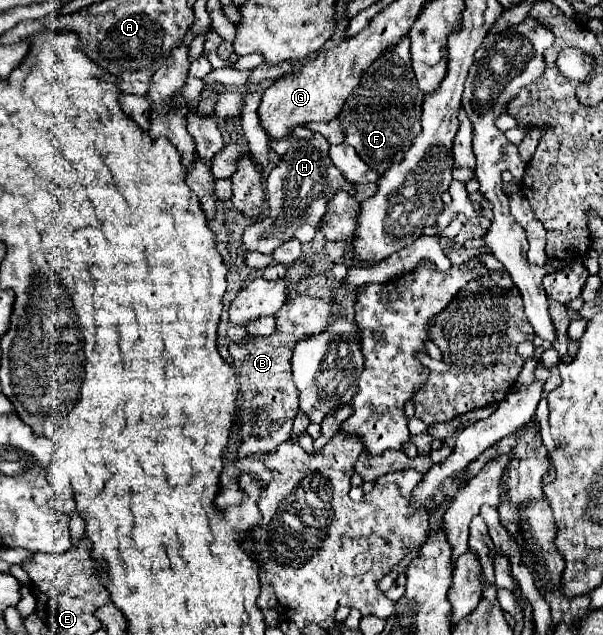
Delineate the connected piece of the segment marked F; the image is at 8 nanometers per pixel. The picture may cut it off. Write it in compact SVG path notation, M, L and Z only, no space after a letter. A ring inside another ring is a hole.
M405 33L399 43L385 49L383 55L379 55L379 59L375 59L375 63L363 71L359 85L351 91L343 111L337 117L347 133L343 143L355 147L359 157L373 171L377 171L379 177L383 177L393 163L403 159L413 139L421 133L419 119L423 93L419 91L417 79L413 75L409 45L409 33Z

